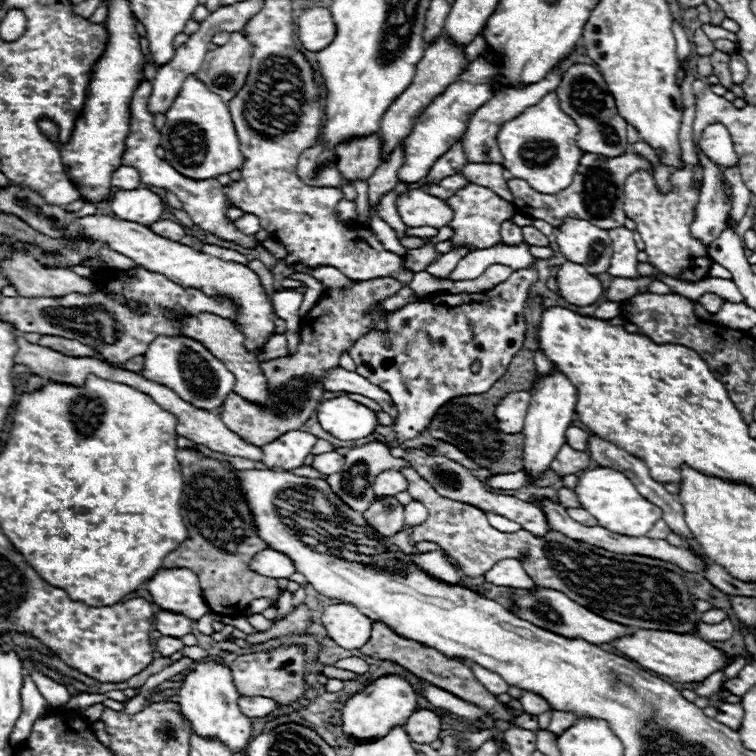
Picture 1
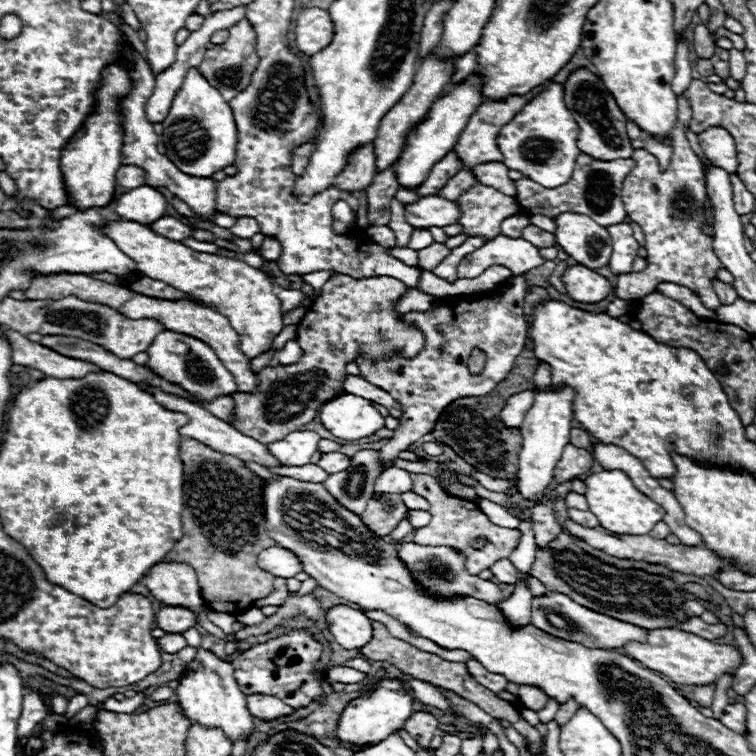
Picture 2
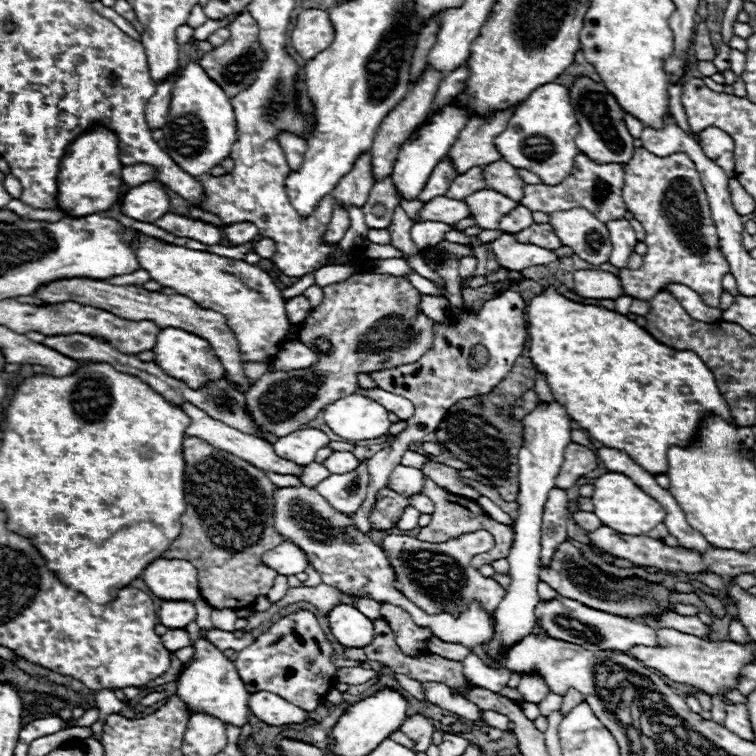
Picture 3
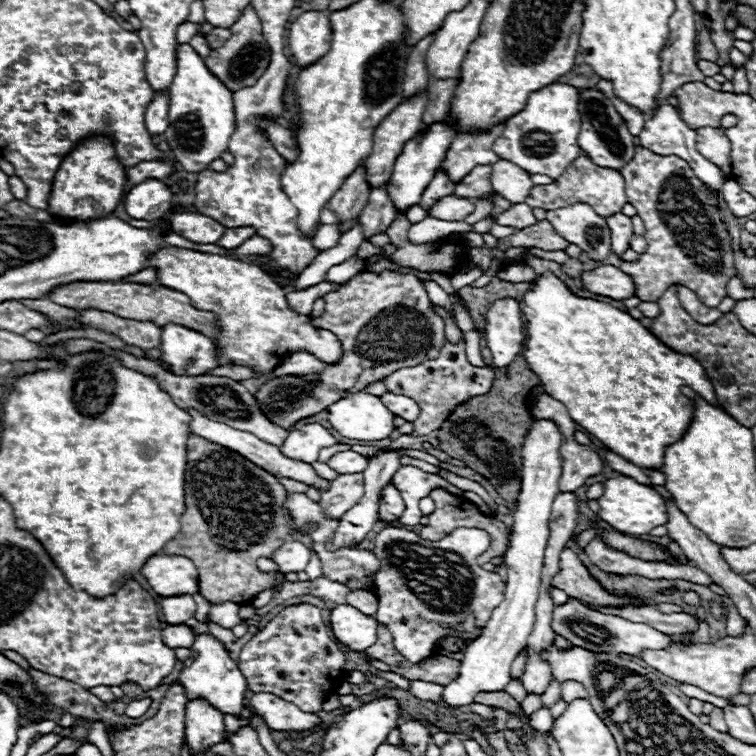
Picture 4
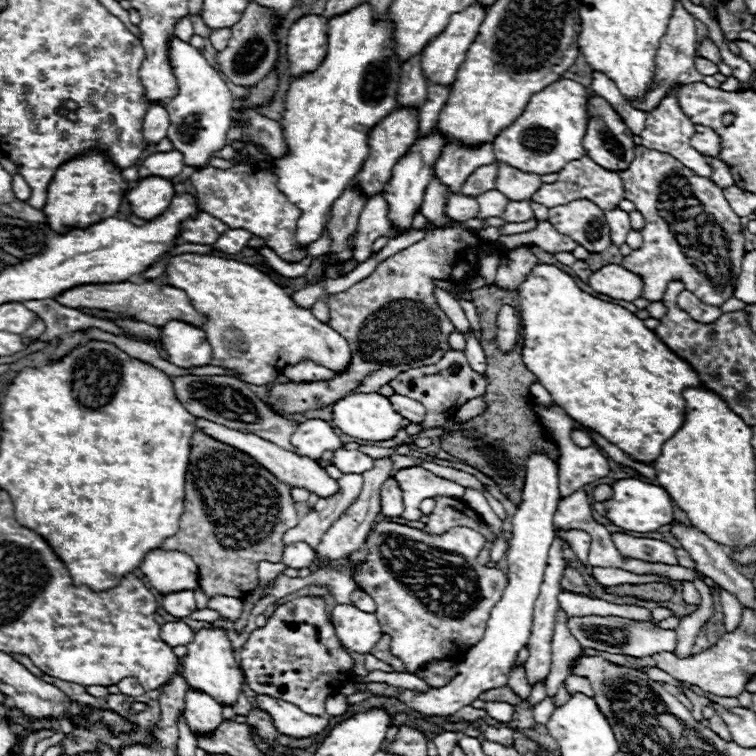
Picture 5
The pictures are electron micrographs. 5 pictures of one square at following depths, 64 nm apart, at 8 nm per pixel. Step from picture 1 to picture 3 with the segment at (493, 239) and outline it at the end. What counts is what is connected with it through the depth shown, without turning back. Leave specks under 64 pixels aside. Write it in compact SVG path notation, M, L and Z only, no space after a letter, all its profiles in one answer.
M492 188L478 190L470 196L466 196L464 200L468 200L468 212L474 218L474 226L478 226L482 230L498 230L502 216L512 212L512 208L516 208L516 204L518 204L512 198L500 194Z

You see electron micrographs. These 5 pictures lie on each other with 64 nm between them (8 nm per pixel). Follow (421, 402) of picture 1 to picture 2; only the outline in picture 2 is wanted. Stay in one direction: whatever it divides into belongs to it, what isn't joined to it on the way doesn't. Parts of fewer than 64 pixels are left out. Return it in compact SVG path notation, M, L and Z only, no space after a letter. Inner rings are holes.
M518 274L508 278L496 290L488 290L474 296L456 296L456 298L440 298L432 310L426 312L406 312L400 320L404 324L412 324L424 332L424 348L414 358L392 356L388 360L372 360L372 358L358 358L360 374L392 392L396 402L404 408L404 416L400 416L400 424L394 430L394 436L382 446L380 456L382 460L398 458L398 452L406 450L412 442L422 438L434 428L434 422L442 414L442 410L466 396L484 396L496 388L498 382L506 378L512 370L514 360L524 350L526 344L526 330L528 324L524 318L524 296L526 296L526 276ZM478 348L486 354L486 366L482 374L470 374L466 362L472 350Z

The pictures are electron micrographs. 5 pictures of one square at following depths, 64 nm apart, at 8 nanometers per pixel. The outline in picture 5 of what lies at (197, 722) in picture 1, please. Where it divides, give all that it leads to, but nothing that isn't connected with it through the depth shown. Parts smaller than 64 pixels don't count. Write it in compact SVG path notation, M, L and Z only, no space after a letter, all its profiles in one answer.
M202 628L194 632L194 640L186 648L188 654L182 658L182 668L184 668L182 678L186 680L186 684L200 692L208 692L208 696L216 698L216 702L220 702L222 706L234 706L246 680L238 662L234 660L234 652L228 636L222 630Z

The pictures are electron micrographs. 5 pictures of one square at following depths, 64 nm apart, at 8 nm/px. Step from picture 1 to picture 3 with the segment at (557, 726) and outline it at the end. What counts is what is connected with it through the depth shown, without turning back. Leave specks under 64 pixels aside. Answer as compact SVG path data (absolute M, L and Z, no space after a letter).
M570 690L570 692L564 696L564 702L562 702L560 714L562 714L562 716L566 716L566 714L570 712L570 708L572 708L572 706L576 706L576 704L580 704L580 702L582 702L582 696L580 696L576 690Z

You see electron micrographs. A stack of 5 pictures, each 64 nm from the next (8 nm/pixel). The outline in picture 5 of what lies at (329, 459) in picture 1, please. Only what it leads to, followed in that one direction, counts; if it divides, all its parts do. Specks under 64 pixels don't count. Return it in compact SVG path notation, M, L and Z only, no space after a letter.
M340 448L334 452L334 458L330 462L344 474L362 474L372 468L372 458L358 450Z

